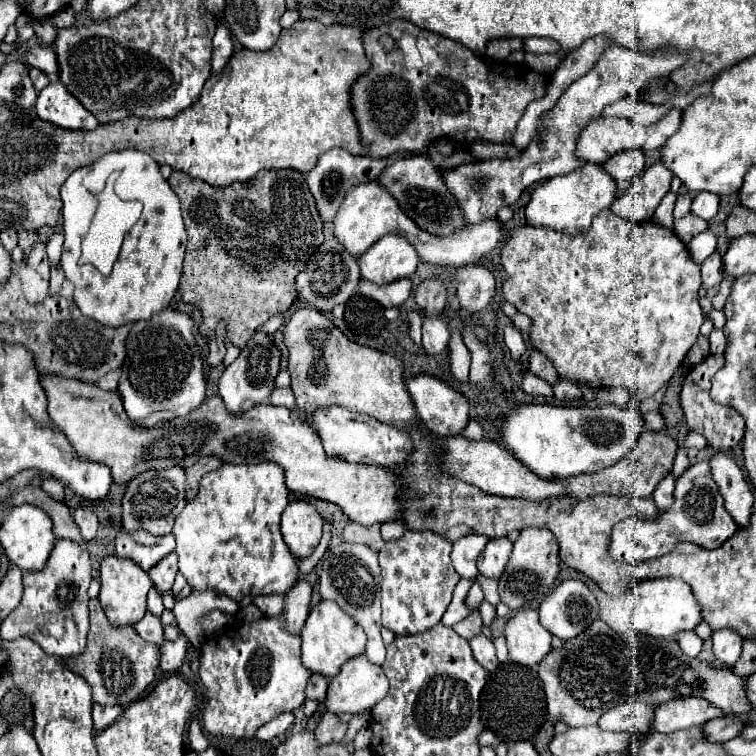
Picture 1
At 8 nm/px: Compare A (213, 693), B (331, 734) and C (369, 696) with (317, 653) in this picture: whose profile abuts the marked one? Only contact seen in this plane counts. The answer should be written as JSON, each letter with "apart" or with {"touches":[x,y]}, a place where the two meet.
{"A":{"touches":[301,658]},"B":"apart","C":{"touches":[344,663]}}

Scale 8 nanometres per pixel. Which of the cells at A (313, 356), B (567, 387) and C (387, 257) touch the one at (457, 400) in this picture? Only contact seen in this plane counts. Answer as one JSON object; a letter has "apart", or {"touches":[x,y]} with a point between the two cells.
{"A":{"touches":[414,407]},"B":"apart","C":"apart"}

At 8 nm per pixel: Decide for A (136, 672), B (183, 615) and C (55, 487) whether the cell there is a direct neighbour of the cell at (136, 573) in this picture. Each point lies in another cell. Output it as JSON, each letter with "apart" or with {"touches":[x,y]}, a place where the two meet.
{"A":{"touches":[108,619]},"B":"apart","C":"apart"}

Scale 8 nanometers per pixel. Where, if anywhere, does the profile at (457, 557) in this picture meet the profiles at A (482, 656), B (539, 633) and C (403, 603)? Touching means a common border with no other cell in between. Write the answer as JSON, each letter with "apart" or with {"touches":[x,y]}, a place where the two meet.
{"A":"apart","B":"apart","C":{"touches":[451,561]}}

